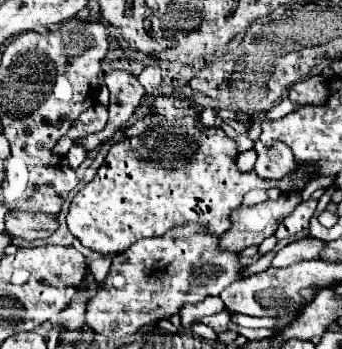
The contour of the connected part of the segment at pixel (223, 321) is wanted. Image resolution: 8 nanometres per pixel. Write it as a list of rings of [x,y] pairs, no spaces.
[[[224,309],[222,312],[217,313],[212,316],[201,317],[197,319],[201,323],[207,323],[207,326],[213,329],[220,329],[220,331],[225,331],[228,328],[230,322],[230,312],[227,309]]]

